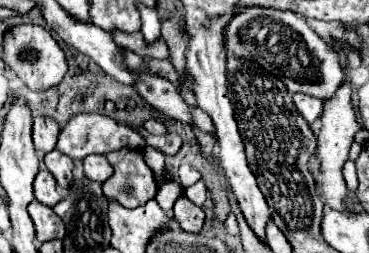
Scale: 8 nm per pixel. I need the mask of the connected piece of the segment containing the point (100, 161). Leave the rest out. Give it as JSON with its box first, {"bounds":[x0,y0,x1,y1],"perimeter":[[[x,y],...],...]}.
{"bounds":[83,154,113,184],"perimeter":[[[95,154],[83,158],[83,170],[85,170],[85,176],[89,180],[95,180],[99,184],[103,184],[113,174],[113,168],[107,162],[107,158],[105,156],[95,156]]]}

